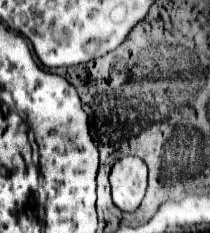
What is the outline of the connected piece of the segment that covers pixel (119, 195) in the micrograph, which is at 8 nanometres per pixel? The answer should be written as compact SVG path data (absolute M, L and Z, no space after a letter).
M122 157L110 171L112 201L122 211L134 213L146 193L148 169L140 157Z

